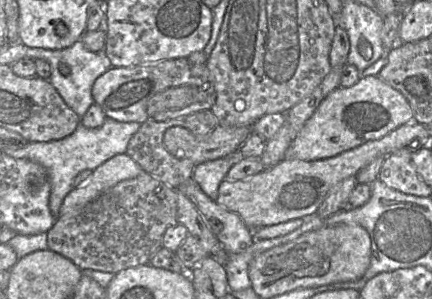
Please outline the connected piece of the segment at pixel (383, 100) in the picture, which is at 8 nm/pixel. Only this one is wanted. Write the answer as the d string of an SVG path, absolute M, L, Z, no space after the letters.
M377 75L361 77L353 86L339 86L322 100L290 144L285 158L312 161L334 157L366 142L381 139L410 122L413 122L413 111L400 91Z

